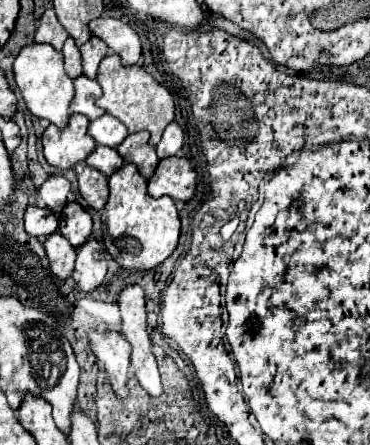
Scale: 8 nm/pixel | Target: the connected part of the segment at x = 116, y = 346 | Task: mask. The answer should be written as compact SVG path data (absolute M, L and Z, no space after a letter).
M90 331L88 337L92 351L102 363L102 369L106 371L116 397L128 397L126 383L130 379L130 343L120 333Z

